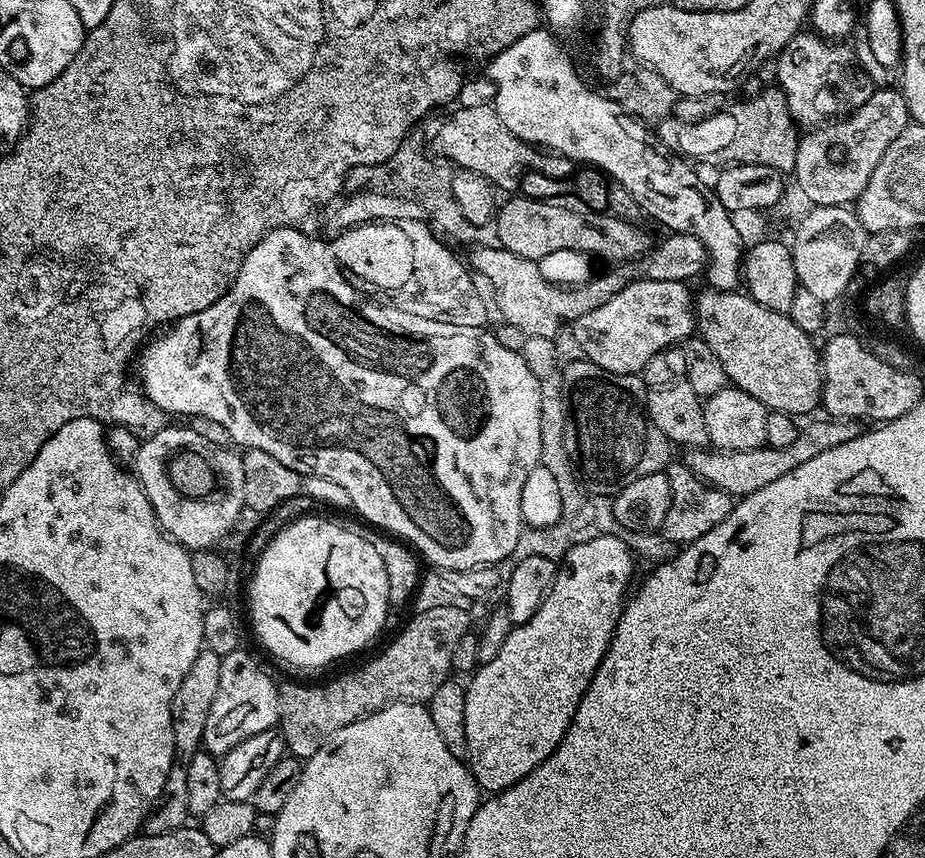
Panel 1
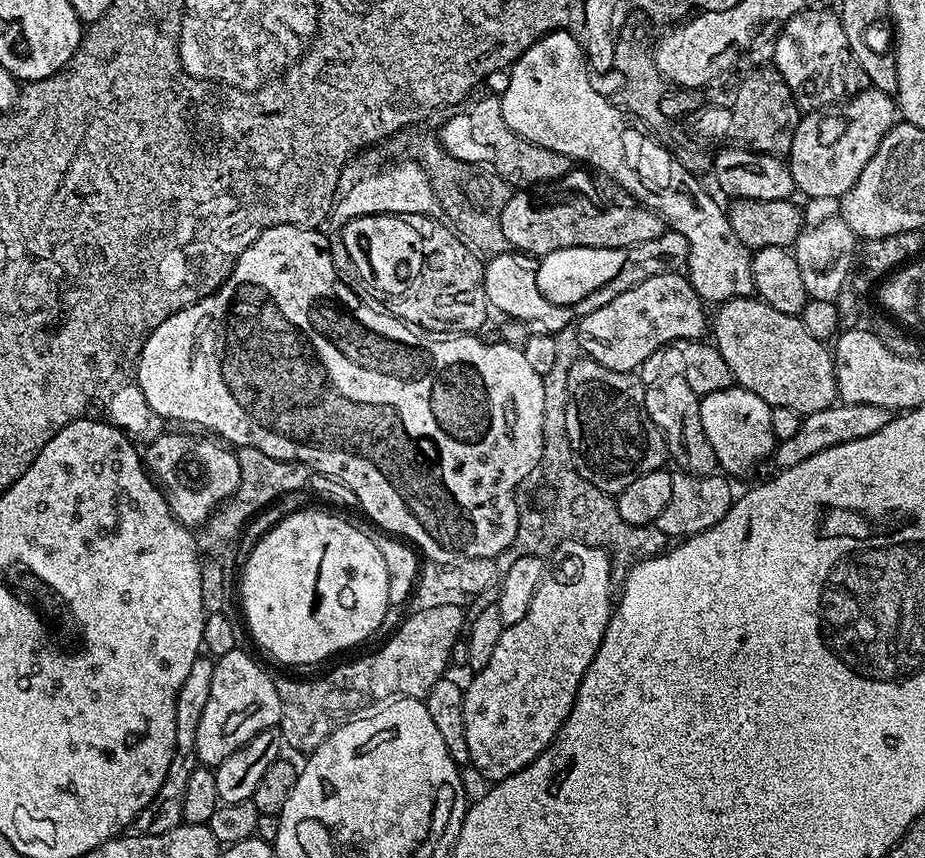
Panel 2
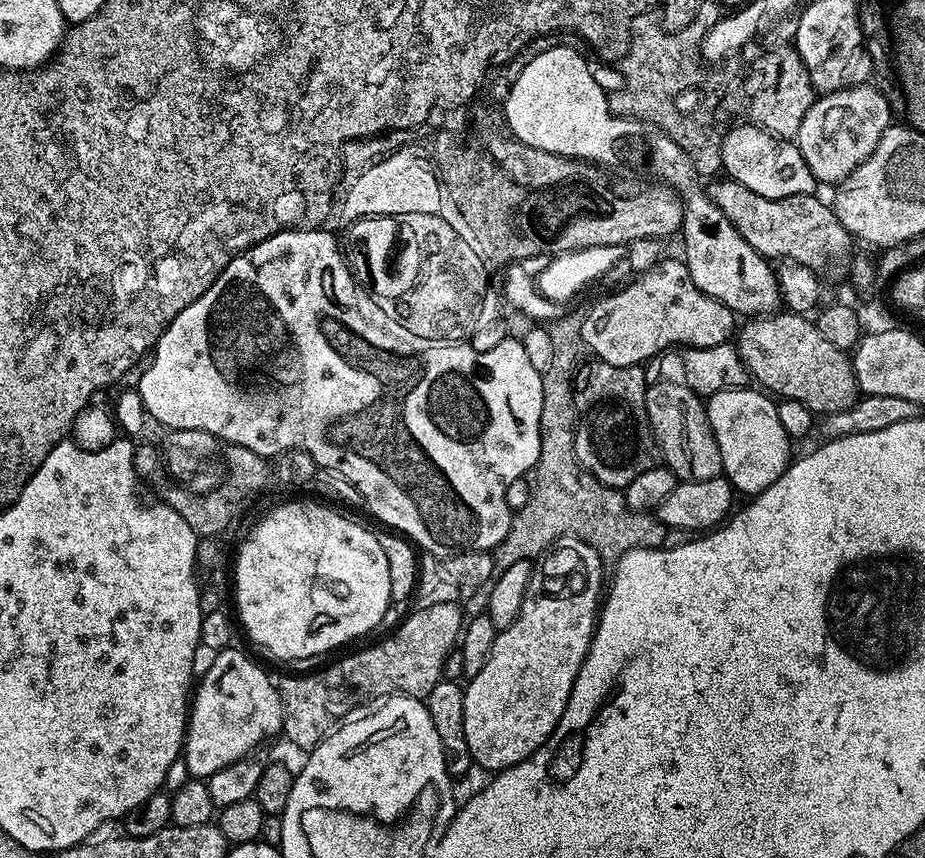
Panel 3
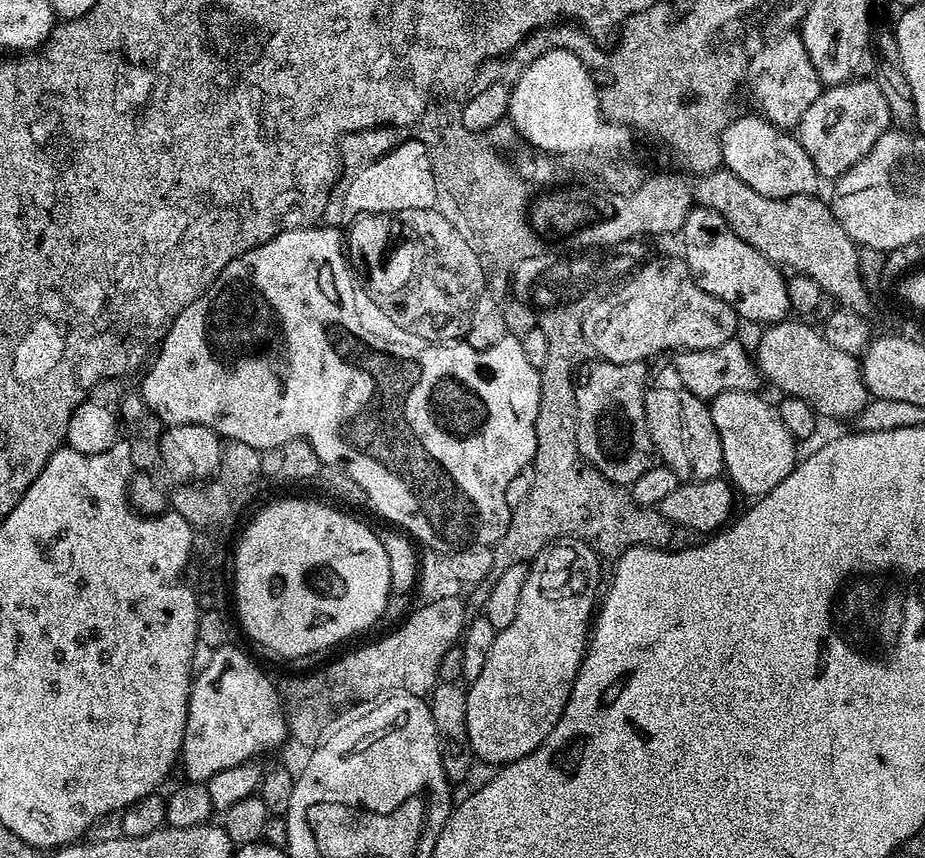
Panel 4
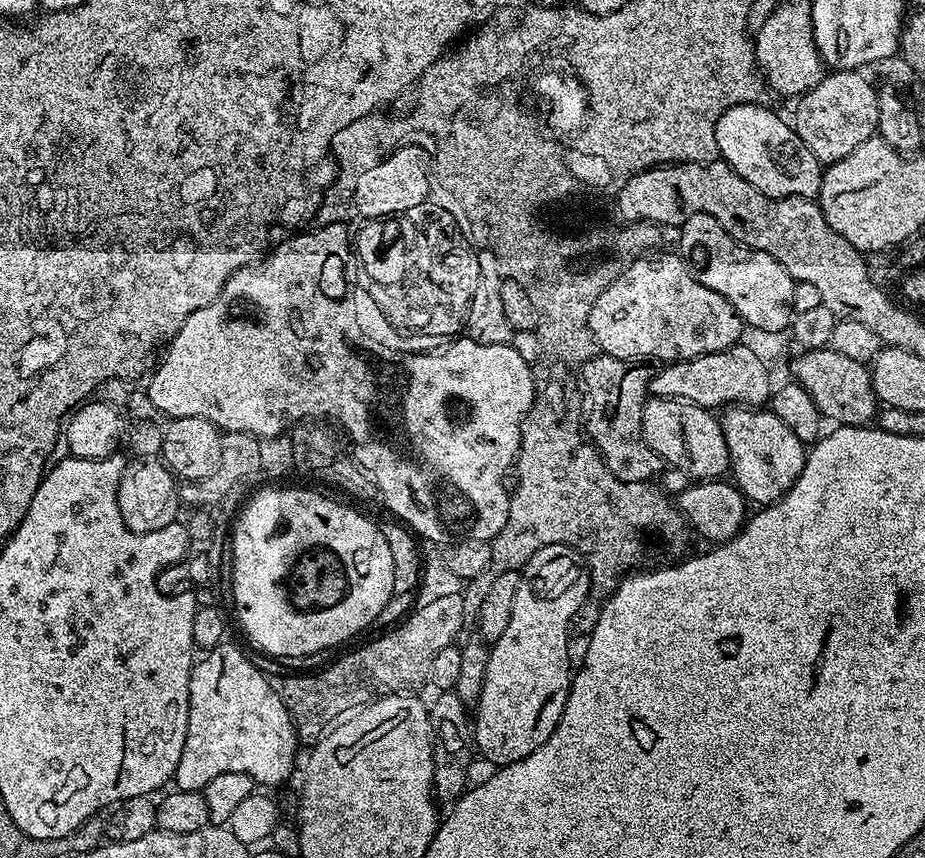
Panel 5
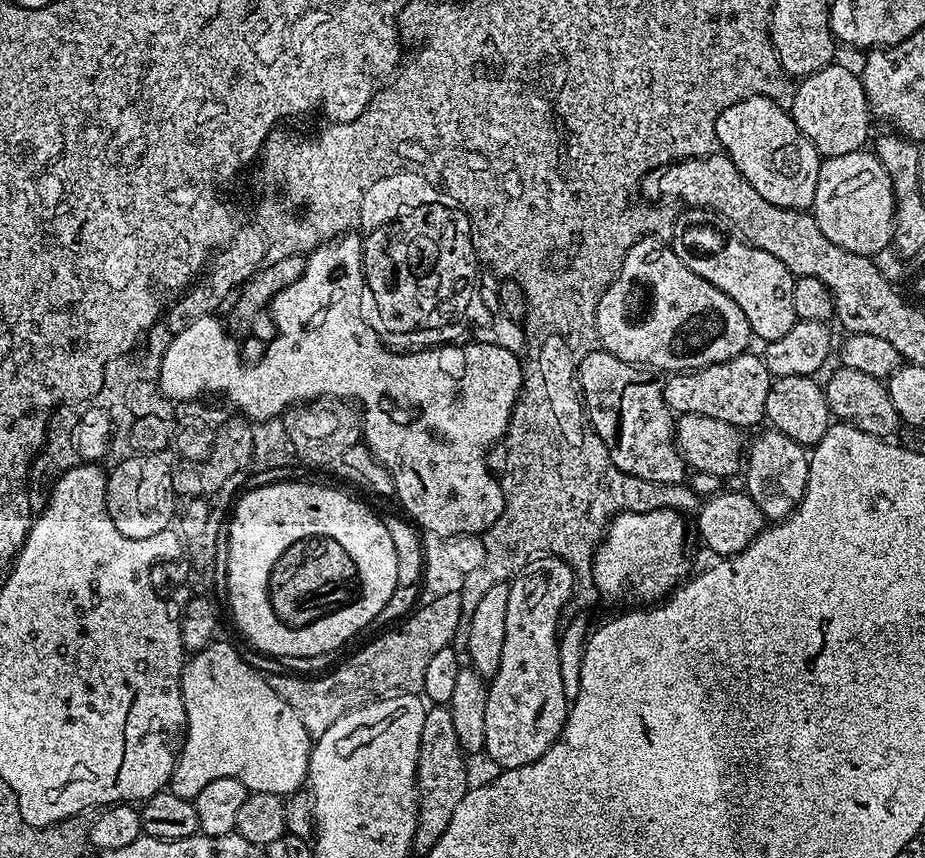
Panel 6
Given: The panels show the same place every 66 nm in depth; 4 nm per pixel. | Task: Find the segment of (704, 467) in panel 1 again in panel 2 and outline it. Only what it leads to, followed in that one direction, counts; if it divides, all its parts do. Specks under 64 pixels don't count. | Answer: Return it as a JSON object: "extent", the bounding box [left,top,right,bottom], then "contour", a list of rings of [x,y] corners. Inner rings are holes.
{"extent":[774,402,894,469],"contour":[[[837,402],[826,410],[812,412],[801,419],[793,436],[777,443],[774,453],[775,467],[781,469],[798,466],[798,462],[806,462],[806,458],[814,458],[814,454],[830,450],[830,446],[842,446],[846,442],[870,438],[870,434],[878,434],[878,430],[882,430],[882,426],[889,424],[893,418],[894,412],[891,408],[843,402]]]}

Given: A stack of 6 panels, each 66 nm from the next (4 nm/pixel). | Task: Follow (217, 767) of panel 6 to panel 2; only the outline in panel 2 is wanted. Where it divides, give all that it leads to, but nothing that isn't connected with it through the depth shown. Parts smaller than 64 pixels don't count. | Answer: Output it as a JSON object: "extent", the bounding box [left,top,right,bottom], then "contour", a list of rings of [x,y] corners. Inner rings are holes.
{"extent":[196,646,280,766],"contour":[[[238,646],[230,654],[214,663],[214,679],[210,682],[210,699],[202,710],[202,723],[198,726],[196,758],[201,765],[215,766],[230,758],[250,738],[262,730],[275,728],[280,722],[280,699],[276,681],[252,656]]]}

